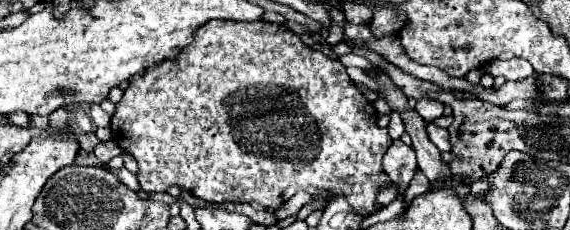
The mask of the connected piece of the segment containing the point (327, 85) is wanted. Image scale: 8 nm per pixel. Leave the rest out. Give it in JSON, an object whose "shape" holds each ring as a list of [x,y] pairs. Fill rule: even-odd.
{"shape":[[[213,20],[201,26],[195,34],[193,46],[185,50],[185,54],[179,54],[177,60],[163,62],[161,66],[155,66],[153,70],[147,70],[139,78],[129,80],[129,88],[123,92],[121,102],[117,104],[117,110],[111,120],[111,130],[115,136],[121,136],[123,140],[117,140],[117,144],[131,154],[137,164],[137,180],[139,186],[145,192],[167,192],[171,186],[179,186],[181,190],[193,194],[195,198],[201,198],[205,202],[213,204],[225,204],[225,202],[257,202],[263,204],[271,210],[277,210],[281,206],[281,192],[287,186],[297,184],[301,190],[309,192],[315,200],[329,202],[329,198],[337,194],[345,194],[347,202],[357,210],[359,214],[373,214],[377,210],[375,206],[375,196],[377,190],[389,182],[389,176],[385,174],[381,166],[381,158],[385,154],[385,146],[389,146],[391,138],[387,134],[387,128],[377,126],[377,112],[373,104],[363,96],[363,92],[351,82],[351,78],[345,72],[345,66],[341,62],[331,60],[327,54],[323,54],[317,46],[309,46],[285,28],[283,24],[273,24],[273,22],[233,22],[233,20]]]}

